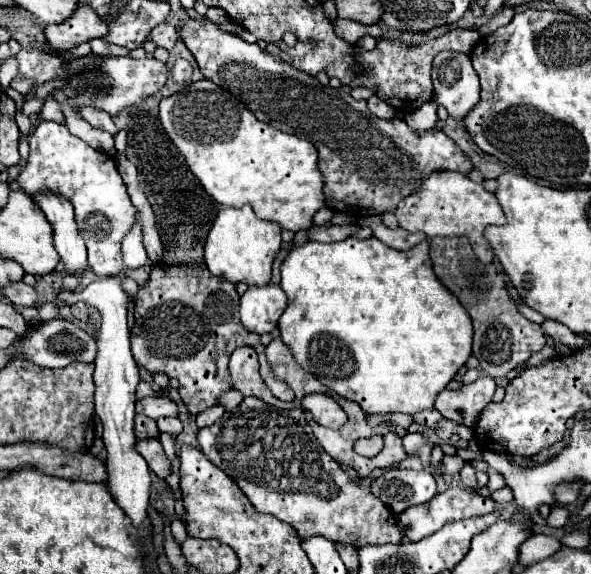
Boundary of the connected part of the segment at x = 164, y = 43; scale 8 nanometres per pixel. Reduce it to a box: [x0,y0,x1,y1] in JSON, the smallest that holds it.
[150,23,178,49]

